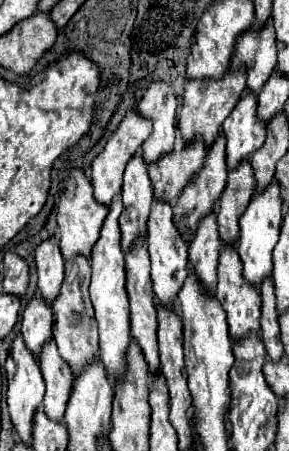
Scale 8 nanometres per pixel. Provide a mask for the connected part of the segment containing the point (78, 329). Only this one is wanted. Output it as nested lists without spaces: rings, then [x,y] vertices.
[[[76,257],[72,261],[66,261],[64,285],[56,295],[56,301],[52,303],[52,311],[54,311],[52,335],[58,345],[60,357],[72,367],[74,375],[78,375],[98,355],[98,325],[88,297],[88,285],[90,285],[90,261],[86,257]]]

